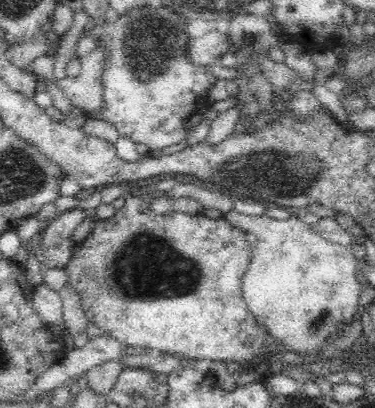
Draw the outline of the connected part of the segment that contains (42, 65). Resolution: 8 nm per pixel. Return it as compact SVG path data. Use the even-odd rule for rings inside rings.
M97 46L80 59L81 73L74 78L56 79L51 70L51 61L44 57L36 61L34 71L47 76L71 100L73 107L79 107L84 113L101 109L103 86L100 75L104 70L106 49Z

